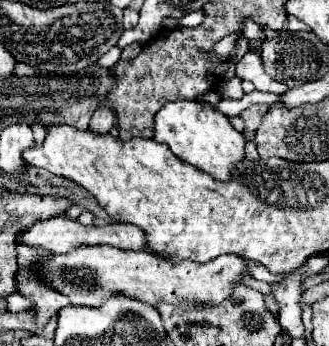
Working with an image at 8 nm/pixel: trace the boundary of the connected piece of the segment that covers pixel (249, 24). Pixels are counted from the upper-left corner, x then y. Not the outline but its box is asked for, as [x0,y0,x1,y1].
[241,19,263,51]

